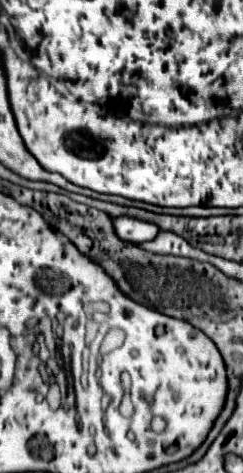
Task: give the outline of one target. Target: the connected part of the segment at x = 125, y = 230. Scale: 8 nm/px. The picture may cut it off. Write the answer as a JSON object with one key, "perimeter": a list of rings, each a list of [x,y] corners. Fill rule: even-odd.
{"perimeter":[[[119,216],[113,220],[115,232],[119,238],[129,240],[133,244],[141,244],[145,240],[153,240],[159,232],[159,228],[151,222],[143,222],[137,218],[129,218],[129,216]]]}

